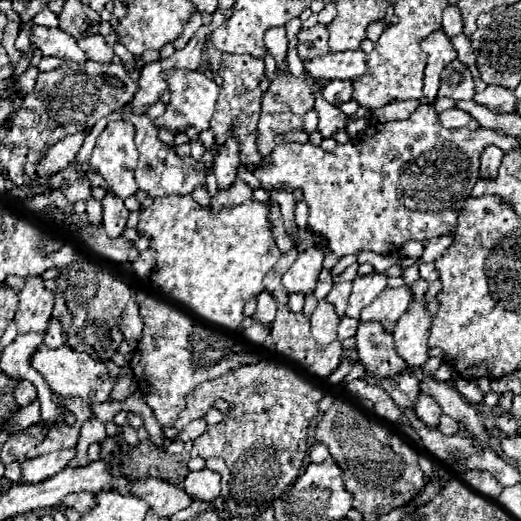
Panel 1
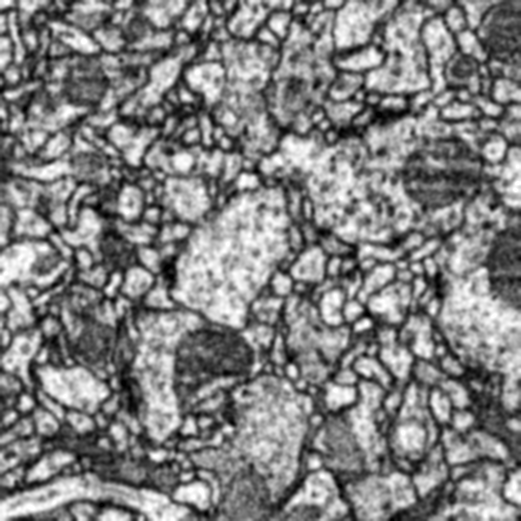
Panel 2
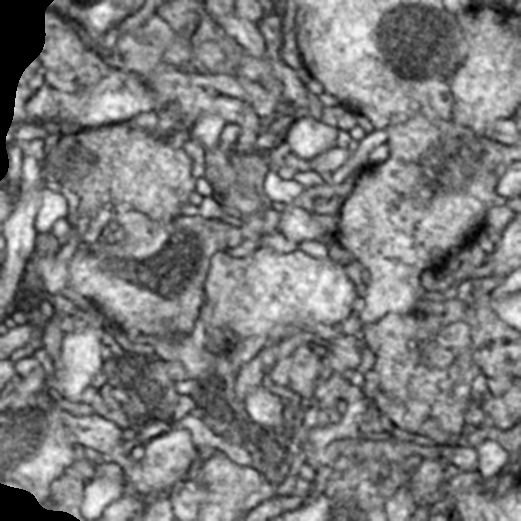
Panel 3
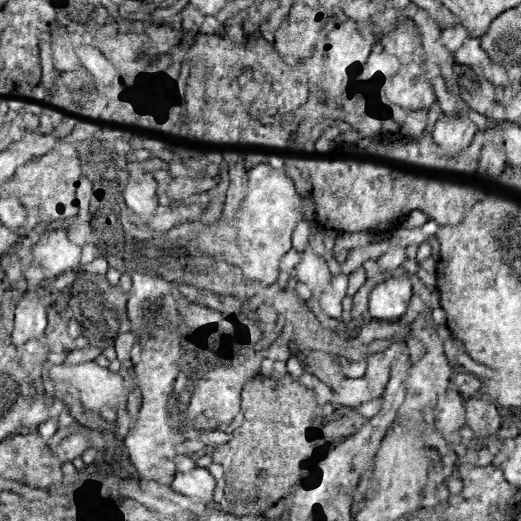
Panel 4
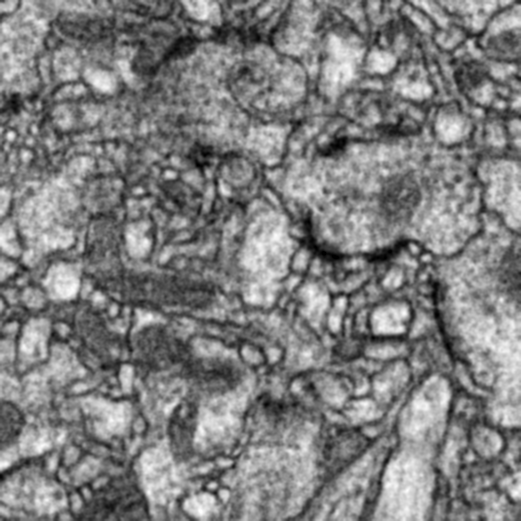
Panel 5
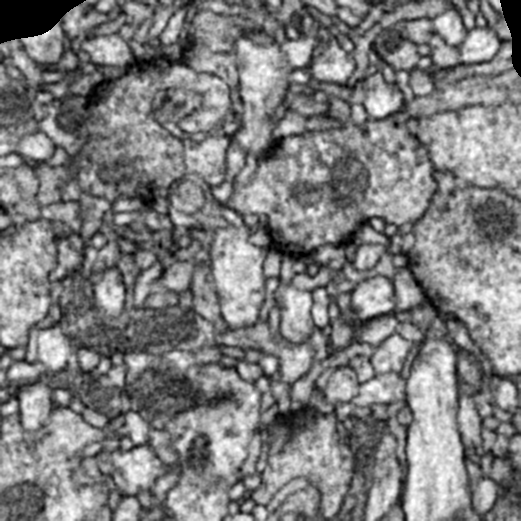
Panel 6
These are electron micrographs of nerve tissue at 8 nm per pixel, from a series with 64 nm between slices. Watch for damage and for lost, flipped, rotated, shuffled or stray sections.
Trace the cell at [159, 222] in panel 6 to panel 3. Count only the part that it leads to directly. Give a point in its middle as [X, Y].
[349, 390]

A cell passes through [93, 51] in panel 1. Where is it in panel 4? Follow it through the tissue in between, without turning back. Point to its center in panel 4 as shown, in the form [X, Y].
[131, 54]

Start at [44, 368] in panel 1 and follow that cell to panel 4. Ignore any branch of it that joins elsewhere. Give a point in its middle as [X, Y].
[99, 388]

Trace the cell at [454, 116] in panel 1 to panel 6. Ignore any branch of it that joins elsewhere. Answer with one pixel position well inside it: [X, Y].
[381, 101]

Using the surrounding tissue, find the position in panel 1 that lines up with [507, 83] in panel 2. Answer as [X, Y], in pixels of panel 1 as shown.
[503, 89]

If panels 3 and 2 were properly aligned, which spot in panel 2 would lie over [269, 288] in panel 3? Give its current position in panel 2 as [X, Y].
[239, 264]

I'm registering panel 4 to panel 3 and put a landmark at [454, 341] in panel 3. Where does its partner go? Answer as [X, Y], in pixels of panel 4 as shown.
[286, 94]

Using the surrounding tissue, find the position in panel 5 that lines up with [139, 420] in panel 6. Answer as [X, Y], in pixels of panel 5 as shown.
[132, 373]

